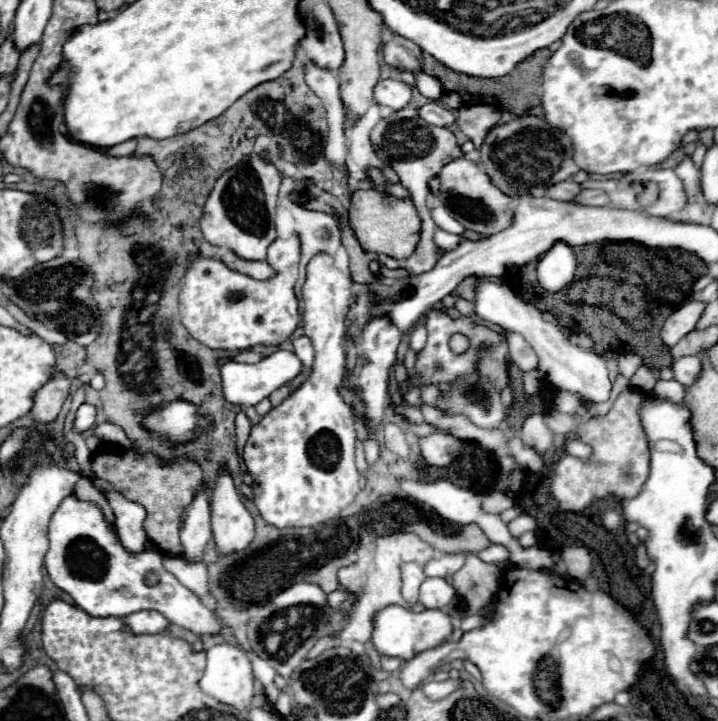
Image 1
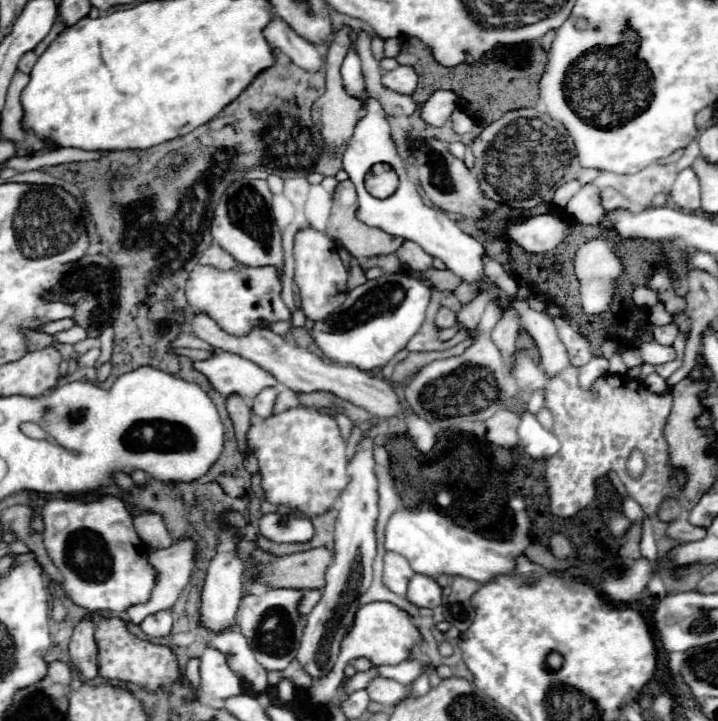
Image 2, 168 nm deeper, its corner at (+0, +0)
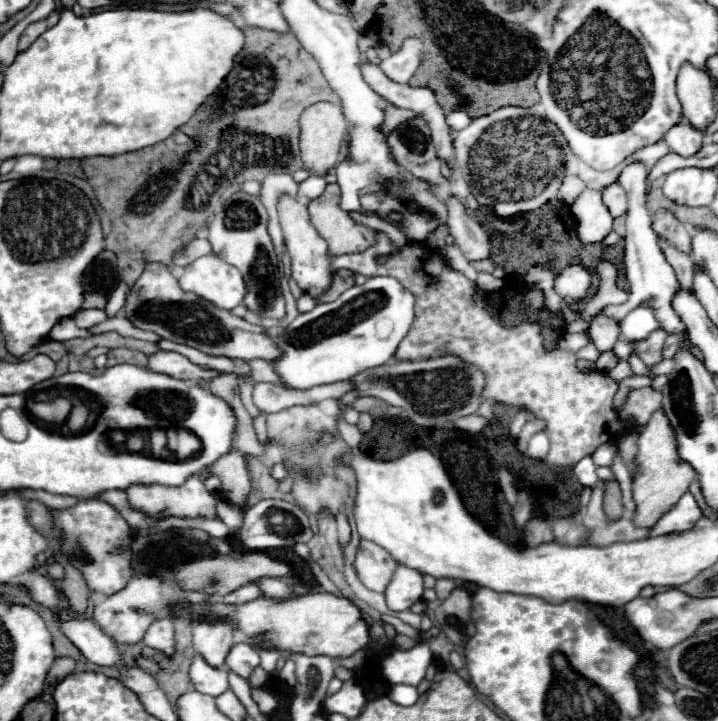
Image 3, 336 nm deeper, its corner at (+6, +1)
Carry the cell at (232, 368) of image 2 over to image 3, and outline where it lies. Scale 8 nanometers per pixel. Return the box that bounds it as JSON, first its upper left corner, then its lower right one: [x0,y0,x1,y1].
[146,351,220,381]

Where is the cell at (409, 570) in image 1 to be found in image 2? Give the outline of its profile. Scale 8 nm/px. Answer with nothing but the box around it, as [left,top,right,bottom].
[384,552,414,596]

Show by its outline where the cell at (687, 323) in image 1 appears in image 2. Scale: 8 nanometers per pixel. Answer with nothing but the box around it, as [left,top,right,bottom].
[652,324,678,346]

